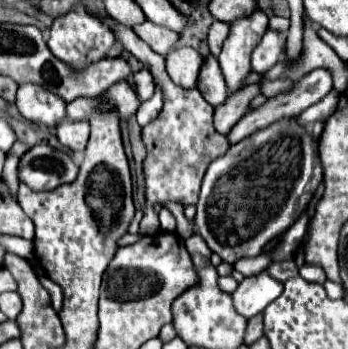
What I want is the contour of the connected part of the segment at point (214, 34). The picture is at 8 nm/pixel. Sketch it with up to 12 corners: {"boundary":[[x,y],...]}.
{"boundary":[[219,22],[209,28],[209,50],[219,56],[229,24]]}

